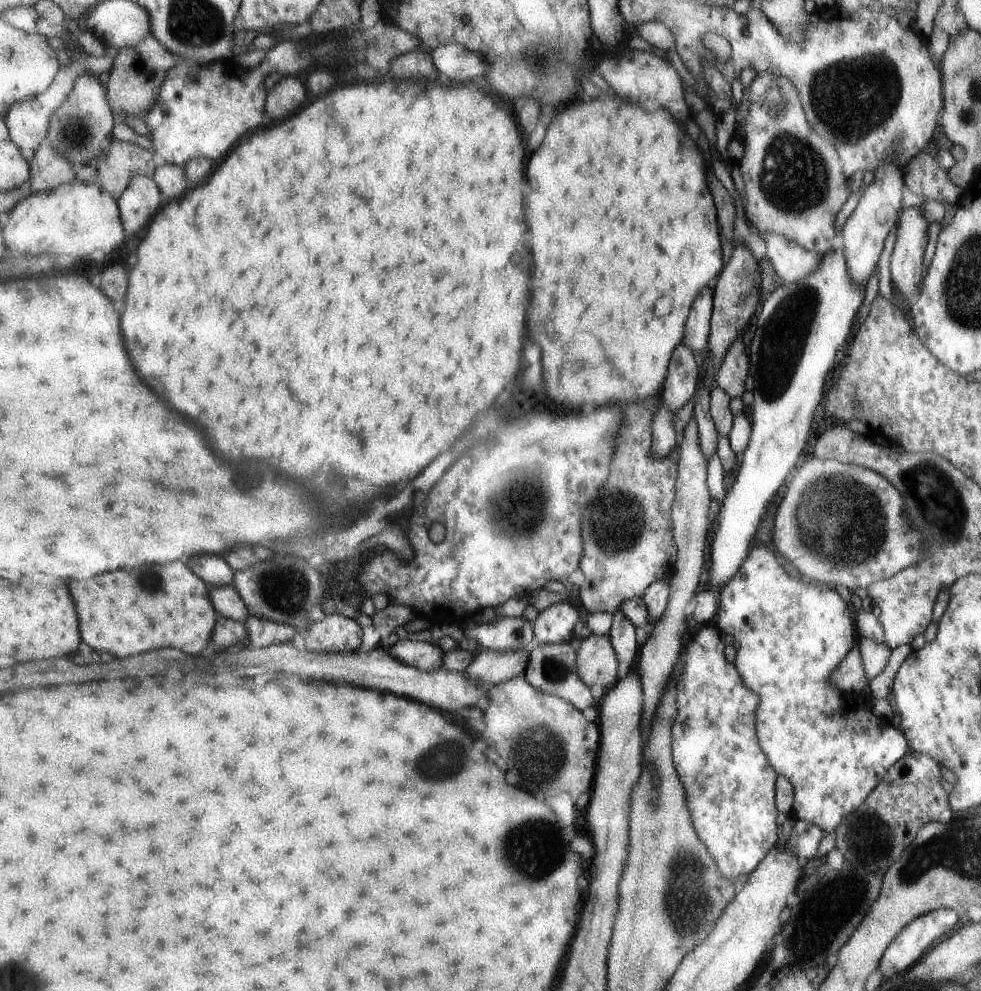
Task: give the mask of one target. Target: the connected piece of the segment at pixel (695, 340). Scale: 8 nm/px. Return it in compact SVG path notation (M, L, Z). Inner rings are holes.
M705 288L705 292L699 296L699 300L695 302L689 314L687 332L685 332L685 344L693 350L693 354L697 354L699 360L709 348L713 312L715 312L715 294L711 292L711 288Z

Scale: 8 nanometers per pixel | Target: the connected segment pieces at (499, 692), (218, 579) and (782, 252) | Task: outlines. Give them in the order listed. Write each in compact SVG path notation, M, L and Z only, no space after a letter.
M519 676L489 690L487 702L483 704L483 726L485 728L479 736L491 746L483 754L489 762L499 760L501 770L505 770L507 778L511 778L511 786L527 790L527 794L535 794L535 798L555 798L557 794L567 792L575 804L581 804L581 796L589 798L593 792L593 780L597 774L595 766L599 764L597 750L601 750L603 732L599 732L595 722L587 722L583 712L571 702L537 690L531 682L527 682L527 678Z
M207 556L207 558L195 558L195 562L189 562L189 566L199 574L207 584L213 588L233 586L237 572L227 564L223 556Z
M763 236L765 240L765 256L769 258L779 282L783 286L791 286L817 270L827 254L811 254L799 244L785 240L783 236Z

